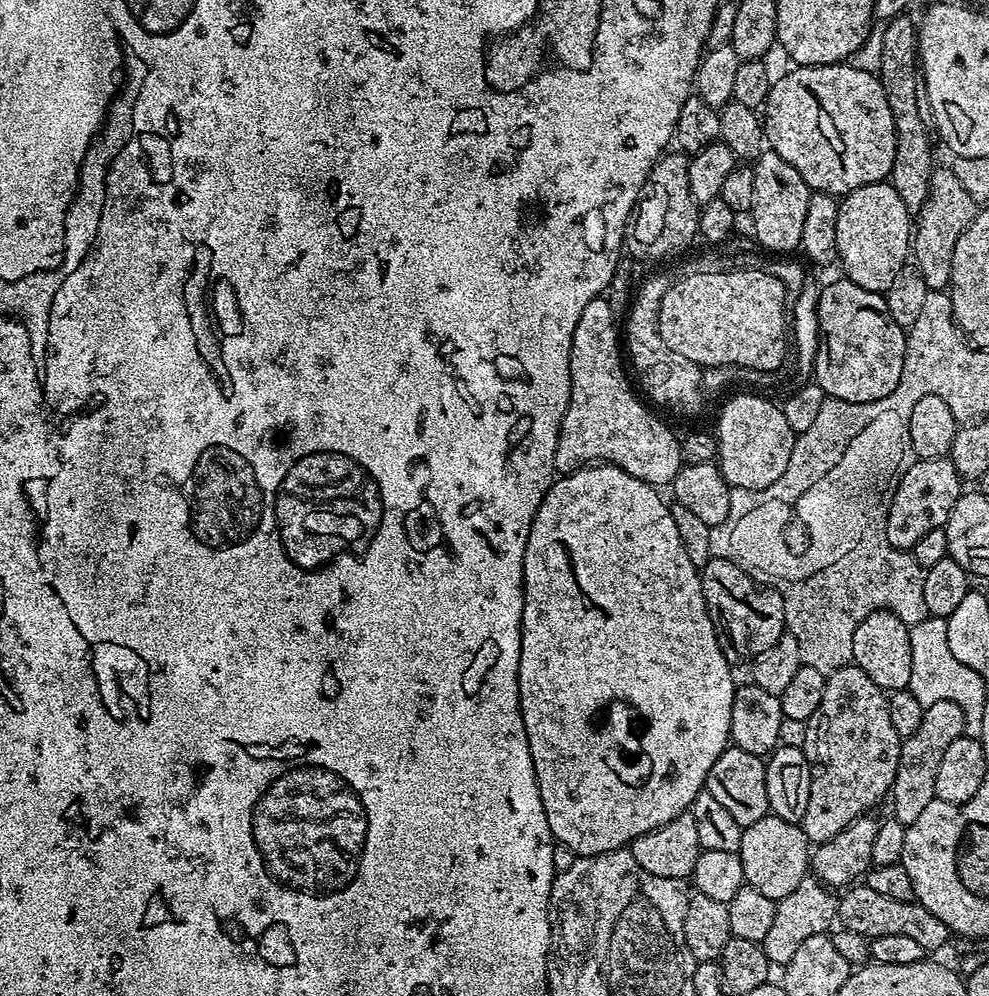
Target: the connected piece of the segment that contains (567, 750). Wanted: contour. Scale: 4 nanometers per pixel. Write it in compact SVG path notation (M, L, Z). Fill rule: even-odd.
M597 462L591 466L577 468L574 472L561 475L553 479L547 494L542 498L542 506L538 506L538 514L534 514L534 522L530 526L530 534L526 542L526 554L524 555L524 609L522 610L522 626L520 627L520 661L518 662L518 690L520 691L520 709L522 710L522 722L526 726L526 738L530 742L530 758L534 762L534 774L538 782L538 790L542 798L542 806L546 810L546 822L550 822L552 839L557 844L570 846L577 857L597 856L603 852L612 852L615 848L623 848L631 845L633 840L642 834L670 822L670 818L678 818L678 814L689 811L694 798L699 792L705 791L710 774L710 766L718 762L724 749L729 747L732 735L730 734L730 710L734 706L734 694L738 687L737 681L732 681L733 665L724 657L722 646L718 646L718 638L714 626L710 622L710 614L706 610L706 602L702 598L702 586L700 574L686 555L686 549L682 547L682 538L678 538L678 526L674 526L672 509L659 496L657 489L651 484L634 478L634 474L626 474L613 464Z

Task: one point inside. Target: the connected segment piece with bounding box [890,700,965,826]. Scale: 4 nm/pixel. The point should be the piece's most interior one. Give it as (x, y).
(914, 787)

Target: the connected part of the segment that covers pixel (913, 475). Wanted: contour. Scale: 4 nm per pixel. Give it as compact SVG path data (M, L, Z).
M948 456L913 459L906 474L902 474L888 507L886 538L890 546L910 550L914 542L918 542L918 538L923 538L928 531L943 528L950 518L950 510L954 510L954 502L958 502L961 495L962 481L958 470L954 470L952 459Z

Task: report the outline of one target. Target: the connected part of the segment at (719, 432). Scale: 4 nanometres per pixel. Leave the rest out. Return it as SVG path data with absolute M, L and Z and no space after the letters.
M755 394L733 396L736 396L733 400L725 402L714 427L718 467L729 488L761 491L786 474L798 433L790 430L783 407L769 397Z

